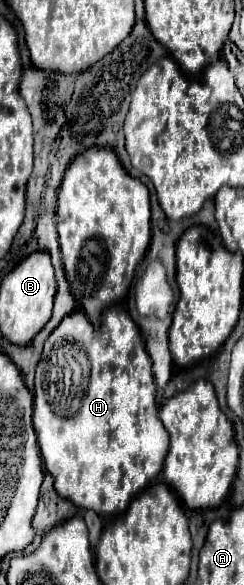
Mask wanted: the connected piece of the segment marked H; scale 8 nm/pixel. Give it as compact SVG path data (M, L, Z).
M112 305L102 313L102 325L100 329L94 329L90 319L82 311L74 311L62 319L62 323L56 327L54 333L44 343L44 353L36 369L36 389L34 389L34 429L38 435L38 445L40 453L44 459L46 469L54 477L54 487L58 495L64 499L70 499L74 505L80 505L84 509L92 509L98 515L110 515L114 511L126 511L130 505L130 499L144 489L144 485L160 473L164 467L166 451L170 445L170 437L166 435L166 427L162 427L162 421L158 419L158 409L156 409L156 387L154 387L154 375L150 371L150 357L146 355L146 345L144 339L136 327L136 323L130 319L124 307Z

